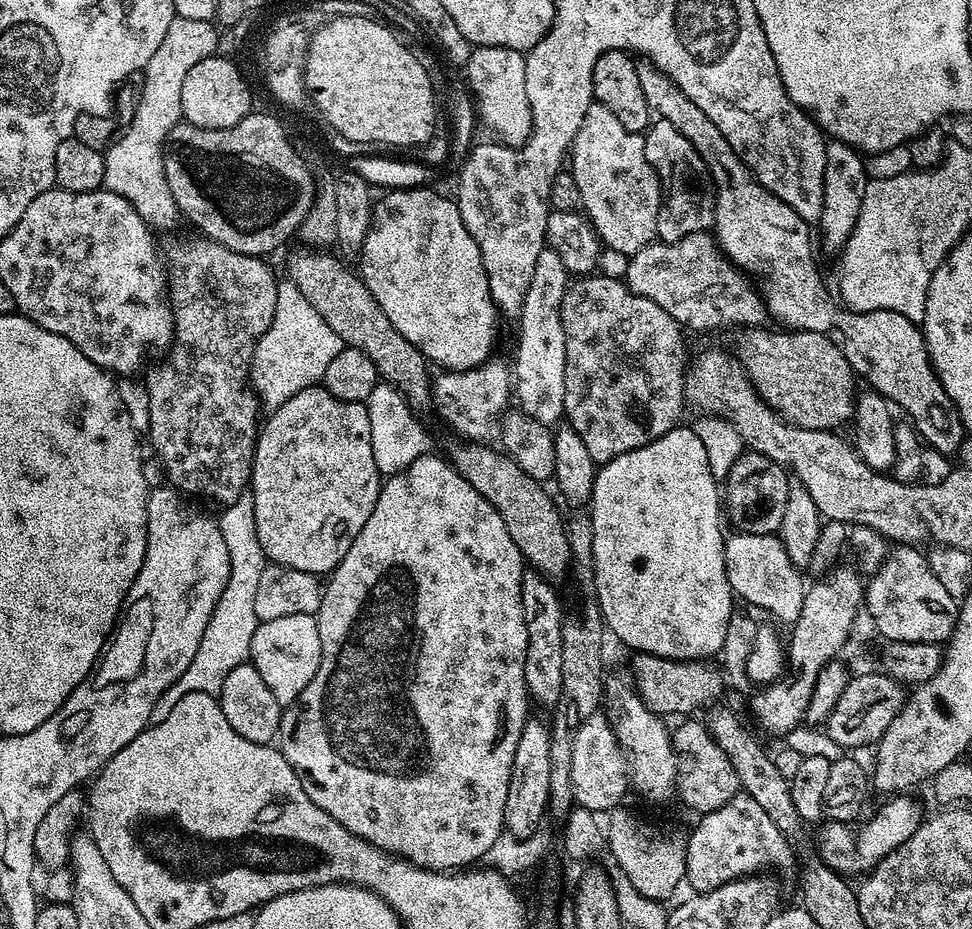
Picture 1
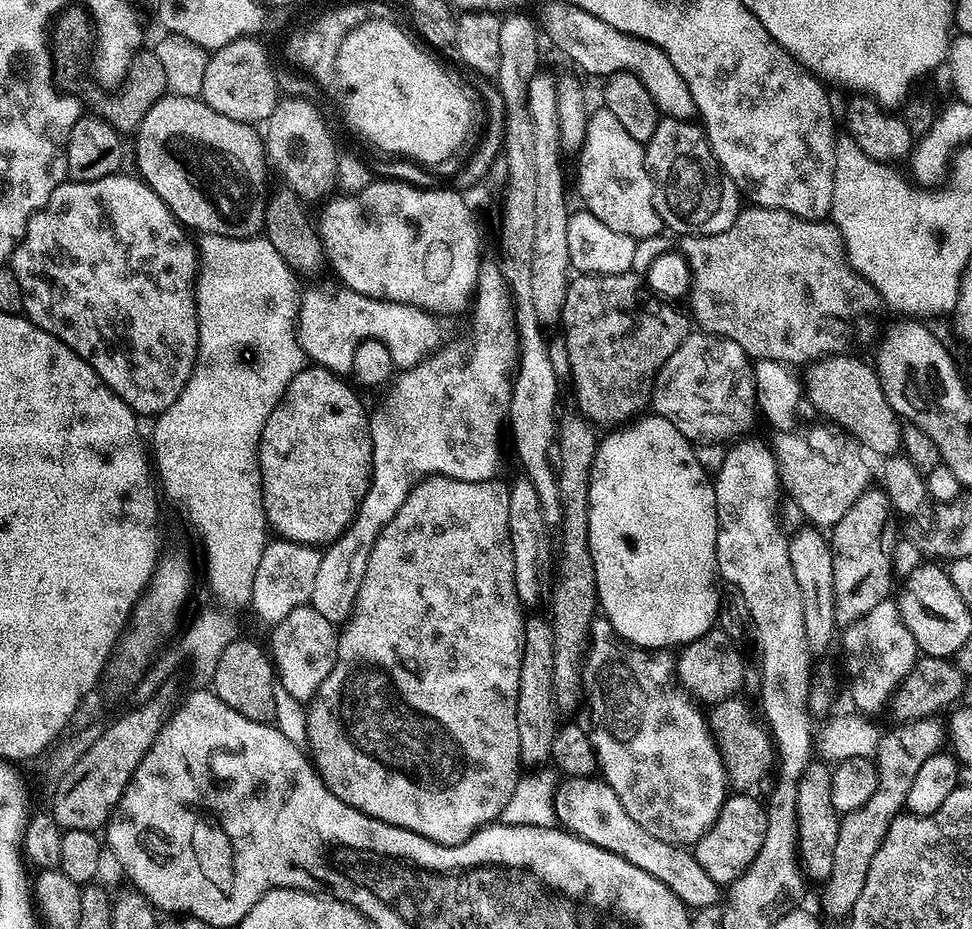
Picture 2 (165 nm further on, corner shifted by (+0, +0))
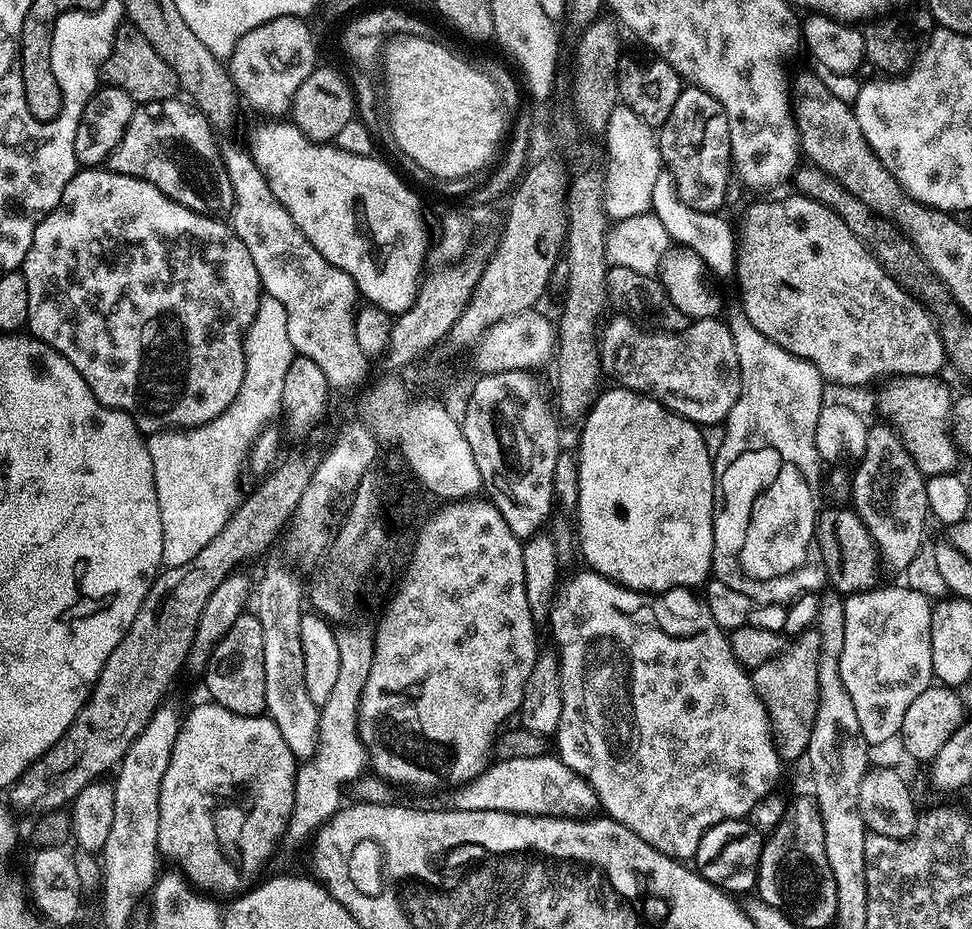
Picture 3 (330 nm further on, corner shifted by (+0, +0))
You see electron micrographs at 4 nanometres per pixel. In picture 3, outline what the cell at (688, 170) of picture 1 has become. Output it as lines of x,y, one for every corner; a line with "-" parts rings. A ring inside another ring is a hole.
691,86
681,87
678,94
678,102
674,102
674,110
670,110
670,118
659,129
658,139
660,142
660,158
666,172
672,176
676,184
678,198
686,206
694,210
719,213
728,196
728,175
734,172
732,163
732,147
730,146
730,126
726,118
726,110
722,110
722,102
706,90

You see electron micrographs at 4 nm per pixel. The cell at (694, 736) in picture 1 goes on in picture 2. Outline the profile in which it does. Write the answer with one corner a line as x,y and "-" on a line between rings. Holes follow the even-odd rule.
737,694
713,705
710,710
710,726
714,731
733,789
752,790
752,787
774,768
774,745
763,723
752,713
752,708

